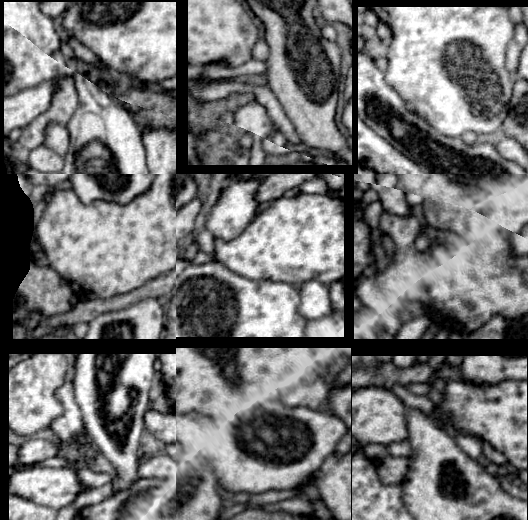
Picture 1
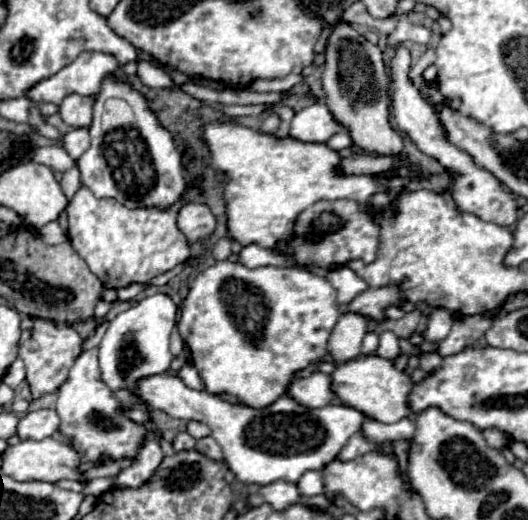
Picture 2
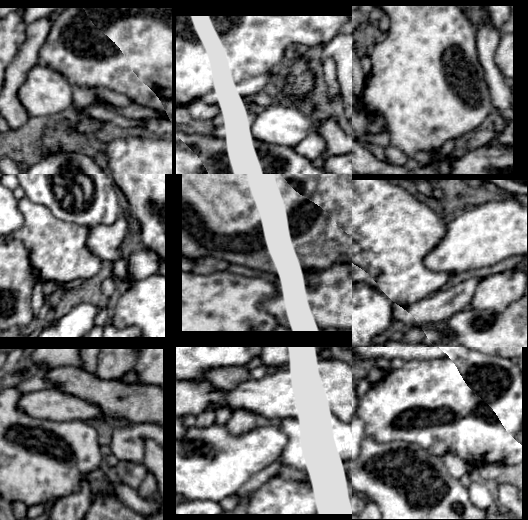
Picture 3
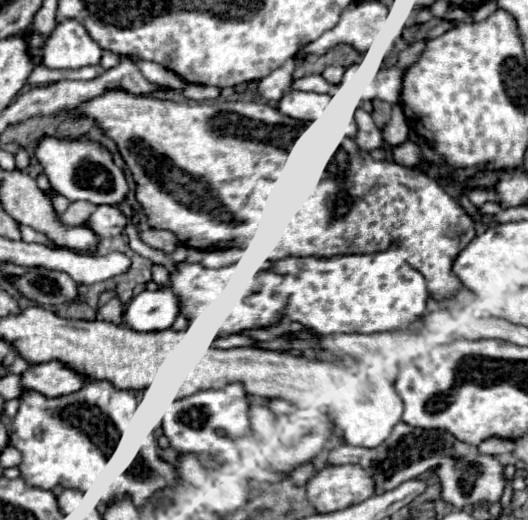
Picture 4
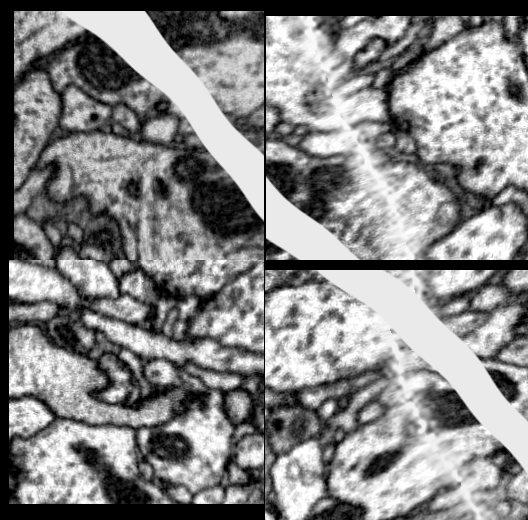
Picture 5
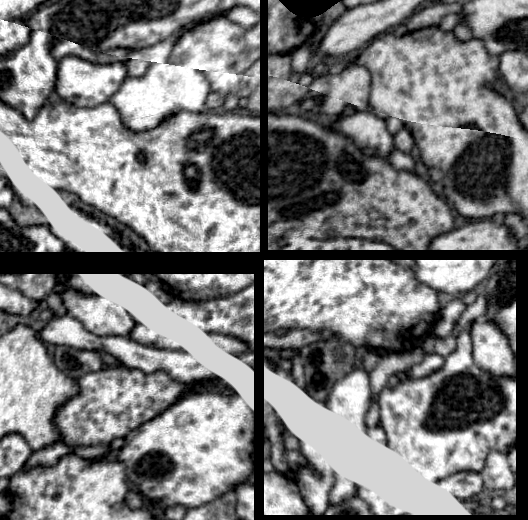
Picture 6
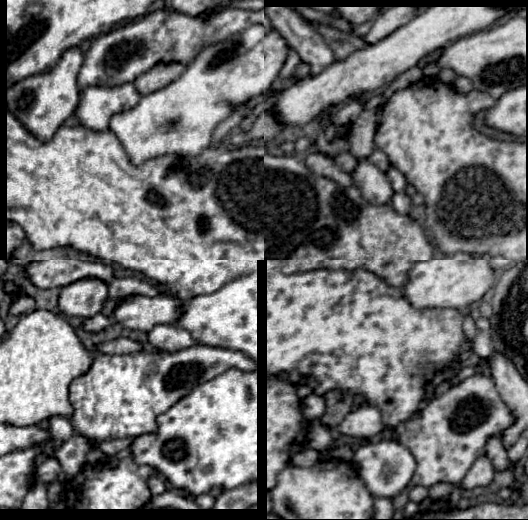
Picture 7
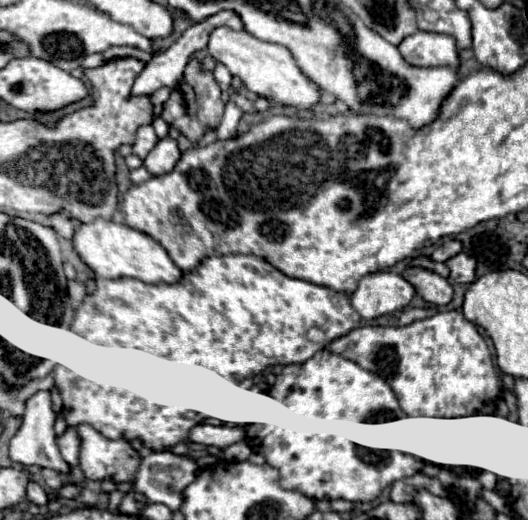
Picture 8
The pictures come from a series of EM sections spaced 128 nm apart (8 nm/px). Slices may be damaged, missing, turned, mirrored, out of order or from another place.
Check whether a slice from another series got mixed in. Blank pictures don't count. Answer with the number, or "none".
none

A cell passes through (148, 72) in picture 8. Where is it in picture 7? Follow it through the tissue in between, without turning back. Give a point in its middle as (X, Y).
(307, 41)

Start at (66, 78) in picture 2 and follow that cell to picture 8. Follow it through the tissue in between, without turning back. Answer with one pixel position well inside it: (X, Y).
(423, 48)

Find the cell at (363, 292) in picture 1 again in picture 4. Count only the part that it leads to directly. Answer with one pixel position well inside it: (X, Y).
(235, 176)

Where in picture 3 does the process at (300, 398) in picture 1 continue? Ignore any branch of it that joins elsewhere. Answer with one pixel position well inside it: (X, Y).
(243, 421)

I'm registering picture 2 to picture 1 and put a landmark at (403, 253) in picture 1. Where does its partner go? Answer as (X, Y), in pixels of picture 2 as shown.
(432, 242)

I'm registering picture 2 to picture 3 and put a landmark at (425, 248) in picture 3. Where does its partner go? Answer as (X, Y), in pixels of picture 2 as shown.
(478, 251)

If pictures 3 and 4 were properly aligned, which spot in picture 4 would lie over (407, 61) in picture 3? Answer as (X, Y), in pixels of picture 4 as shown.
(459, 59)

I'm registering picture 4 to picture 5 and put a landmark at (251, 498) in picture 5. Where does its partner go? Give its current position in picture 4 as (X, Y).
(298, 454)

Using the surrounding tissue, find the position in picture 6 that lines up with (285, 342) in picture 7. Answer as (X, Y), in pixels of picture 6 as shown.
(270, 308)

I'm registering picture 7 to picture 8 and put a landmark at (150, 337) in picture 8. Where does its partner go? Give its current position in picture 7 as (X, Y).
(422, 354)

